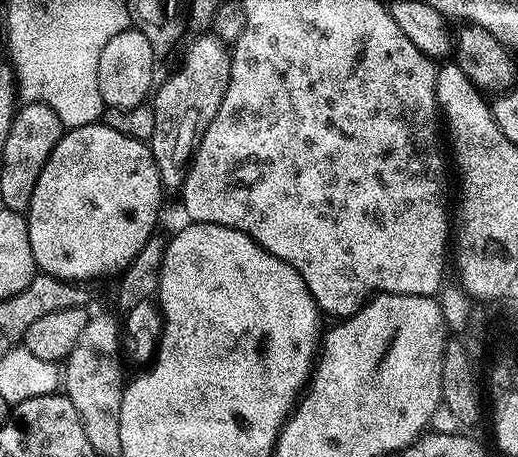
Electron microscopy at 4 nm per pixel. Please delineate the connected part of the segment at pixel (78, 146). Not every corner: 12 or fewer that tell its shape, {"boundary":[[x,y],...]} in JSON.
{"boundary":[[66,129],[26,219],[39,270],[121,274],[155,236],[147,142]]}

